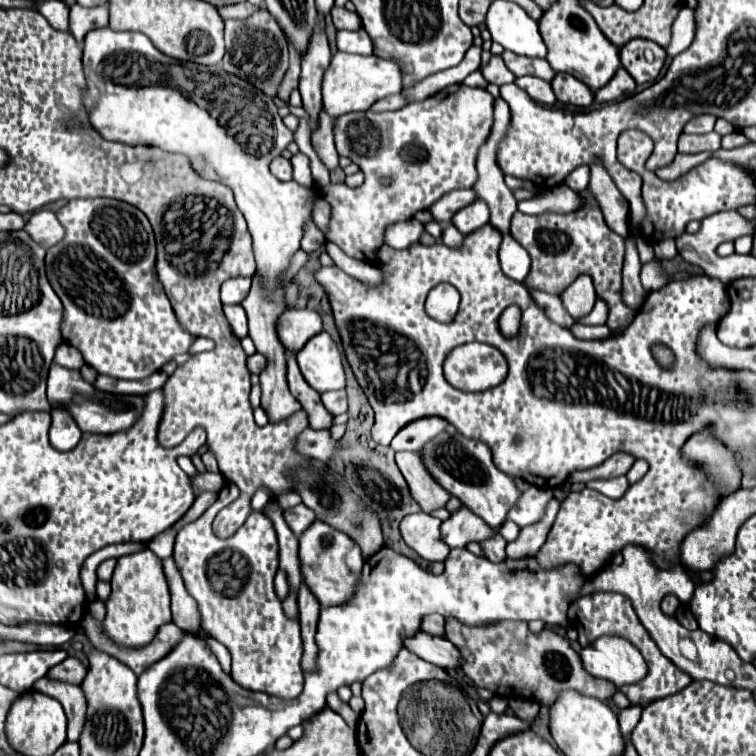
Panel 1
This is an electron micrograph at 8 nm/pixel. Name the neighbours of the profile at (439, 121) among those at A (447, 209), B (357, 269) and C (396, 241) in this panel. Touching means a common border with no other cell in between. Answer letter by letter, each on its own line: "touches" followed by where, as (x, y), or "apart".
A: touches (446, 193)
B: touches (348, 254)
C: touches (391, 223)

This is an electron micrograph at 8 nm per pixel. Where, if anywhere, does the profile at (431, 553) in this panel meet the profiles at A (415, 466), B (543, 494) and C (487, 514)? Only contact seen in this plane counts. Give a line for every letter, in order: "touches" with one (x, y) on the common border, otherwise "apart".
A: touches (426, 512)
B: apart
C: apart

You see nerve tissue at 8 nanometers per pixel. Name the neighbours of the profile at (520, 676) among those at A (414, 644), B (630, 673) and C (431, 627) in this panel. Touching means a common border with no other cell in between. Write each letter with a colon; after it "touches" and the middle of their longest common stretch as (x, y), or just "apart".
A: touches (456, 649)
B: touches (593, 675)
C: touches (443, 627)

